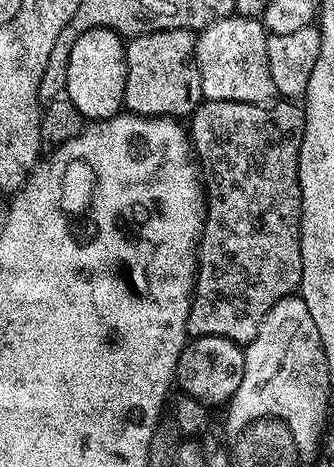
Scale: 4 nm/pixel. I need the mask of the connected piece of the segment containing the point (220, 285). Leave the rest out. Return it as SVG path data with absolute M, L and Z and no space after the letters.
M284 99L281 105L252 104L250 102L226 102L201 100L200 105L190 114L190 136L194 148L194 156L202 174L202 184L206 194L206 212L204 230L200 236L198 250L198 268L196 271L196 292L192 294L192 306L188 316L188 336L194 337L225 337L244 347L258 335L266 315L282 299L293 296L299 290L302 279L302 247L300 246L300 148L304 138L304 111L299 104Z

